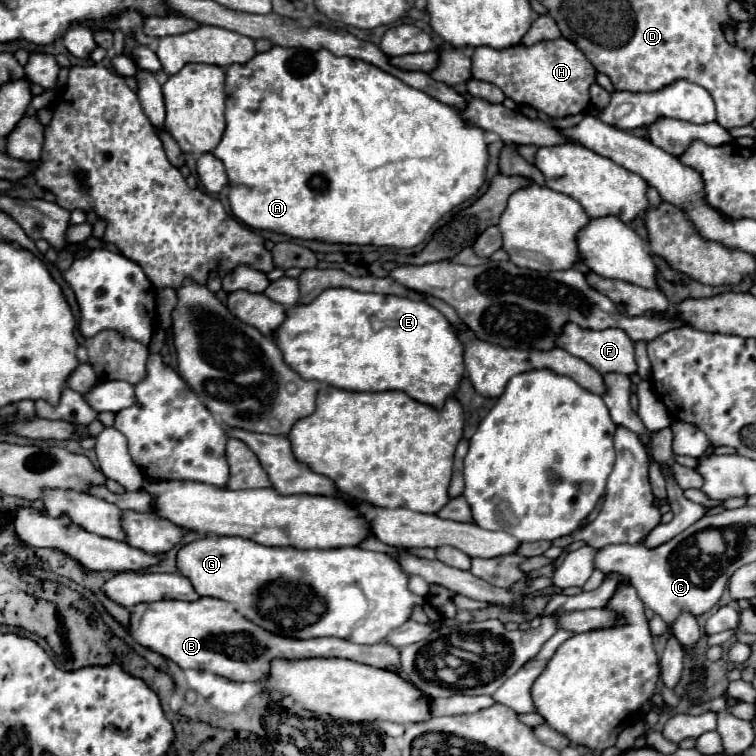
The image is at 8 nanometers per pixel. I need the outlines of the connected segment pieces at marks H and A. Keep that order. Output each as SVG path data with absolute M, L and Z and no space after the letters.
M559 37L553 41L539 41L531 47L519 43L503 51L477 47L473 53L473 77L495 83L505 91L505 97L513 99L517 105L529 105L547 113L551 119L563 119L587 111L595 69L575 43Z
M271 47L265 53L257 53L245 65L229 65L225 69L227 83L227 129L221 143L213 149L213 155L225 163L229 177L229 203L233 215L253 229L267 229L275 233L285 233L299 239L319 239L327 243L355 243L355 245L377 245L377 247L415 247L425 241L431 227L453 207L471 199L485 181L487 169L487 143L483 139L485 131L477 127L467 127L455 107L431 99L427 93L407 87L395 75L379 71L379 67L351 57L337 57L327 49L307 51L295 47Z

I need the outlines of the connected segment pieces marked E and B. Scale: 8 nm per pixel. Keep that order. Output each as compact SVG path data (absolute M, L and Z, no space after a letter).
M327 289L307 307L291 307L285 321L275 329L273 339L283 351L285 363L303 375L347 391L405 391L415 401L443 407L445 399L455 393L463 377L463 345L451 323L425 301L397 295L361 293L351 289Z
M201 597L197 601L139 603L131 613L131 633L143 647L175 661L181 669L211 671L231 681L263 681L269 677L269 665L273 659L311 657L341 657L371 667L395 667L403 673L399 667L399 649L385 641L357 645L335 637L287 639L283 635L271 635L271 631L263 631L263 627L255 627L249 619L243 619L243 615L239 615L229 603L213 597Z

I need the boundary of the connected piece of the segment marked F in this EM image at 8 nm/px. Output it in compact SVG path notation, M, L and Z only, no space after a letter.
M567 323L563 327L563 335L559 335L557 347L569 351L571 355L587 361L593 365L599 373L623 373L623 375L633 375L637 371L635 355L633 355L633 341L627 339L625 331L609 327L607 331L583 331L581 327L575 327L575 323Z

